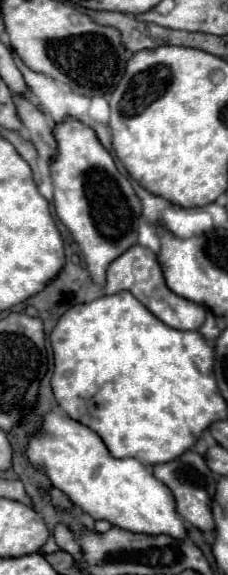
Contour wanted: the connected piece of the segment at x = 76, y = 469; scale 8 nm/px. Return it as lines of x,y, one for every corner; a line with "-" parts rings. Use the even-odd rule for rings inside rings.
49,411
43,417
43,427
27,439
27,459
35,469
41,469
53,487
61,489
75,505
89,513
95,521
103,519
111,525
149,535
171,535
173,539
185,537
185,523
175,511
171,491
159,483
149,467
137,459
115,459
105,443
83,423
67,417
61,411

